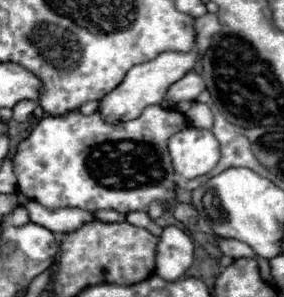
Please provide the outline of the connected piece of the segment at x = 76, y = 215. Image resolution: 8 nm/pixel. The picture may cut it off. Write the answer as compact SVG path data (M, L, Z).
M25 201L25 209L29 211L29 219L37 225L47 227L53 233L71 233L73 229L79 229L85 221L93 221L95 215L83 209L45 209L37 201Z

